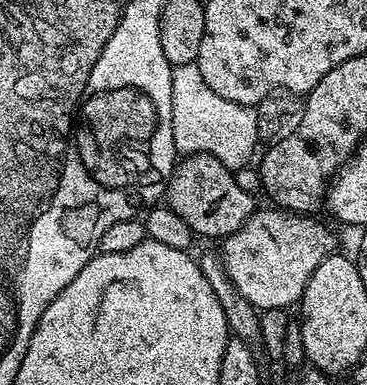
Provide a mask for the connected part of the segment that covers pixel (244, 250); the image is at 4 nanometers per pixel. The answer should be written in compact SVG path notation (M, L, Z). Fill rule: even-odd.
M271 209L272 211L257 210L251 219L244 222L244 226L235 235L223 240L224 255L222 254L222 266L238 292L242 293L246 300L260 313L270 309L288 309L299 304L304 298L304 290L318 265L327 259L329 255L337 254L336 239L328 235L324 227L315 227L309 216L304 213L293 213L283 209Z

